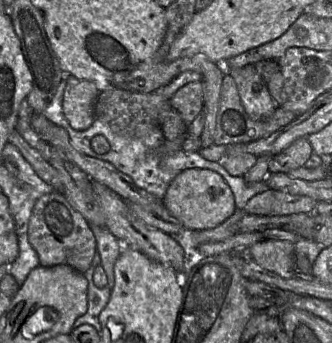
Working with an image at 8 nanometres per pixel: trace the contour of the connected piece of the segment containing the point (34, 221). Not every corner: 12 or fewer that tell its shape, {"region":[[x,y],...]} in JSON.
{"region":[[59,191],[36,201],[28,239],[40,265],[81,273],[90,224]]}

